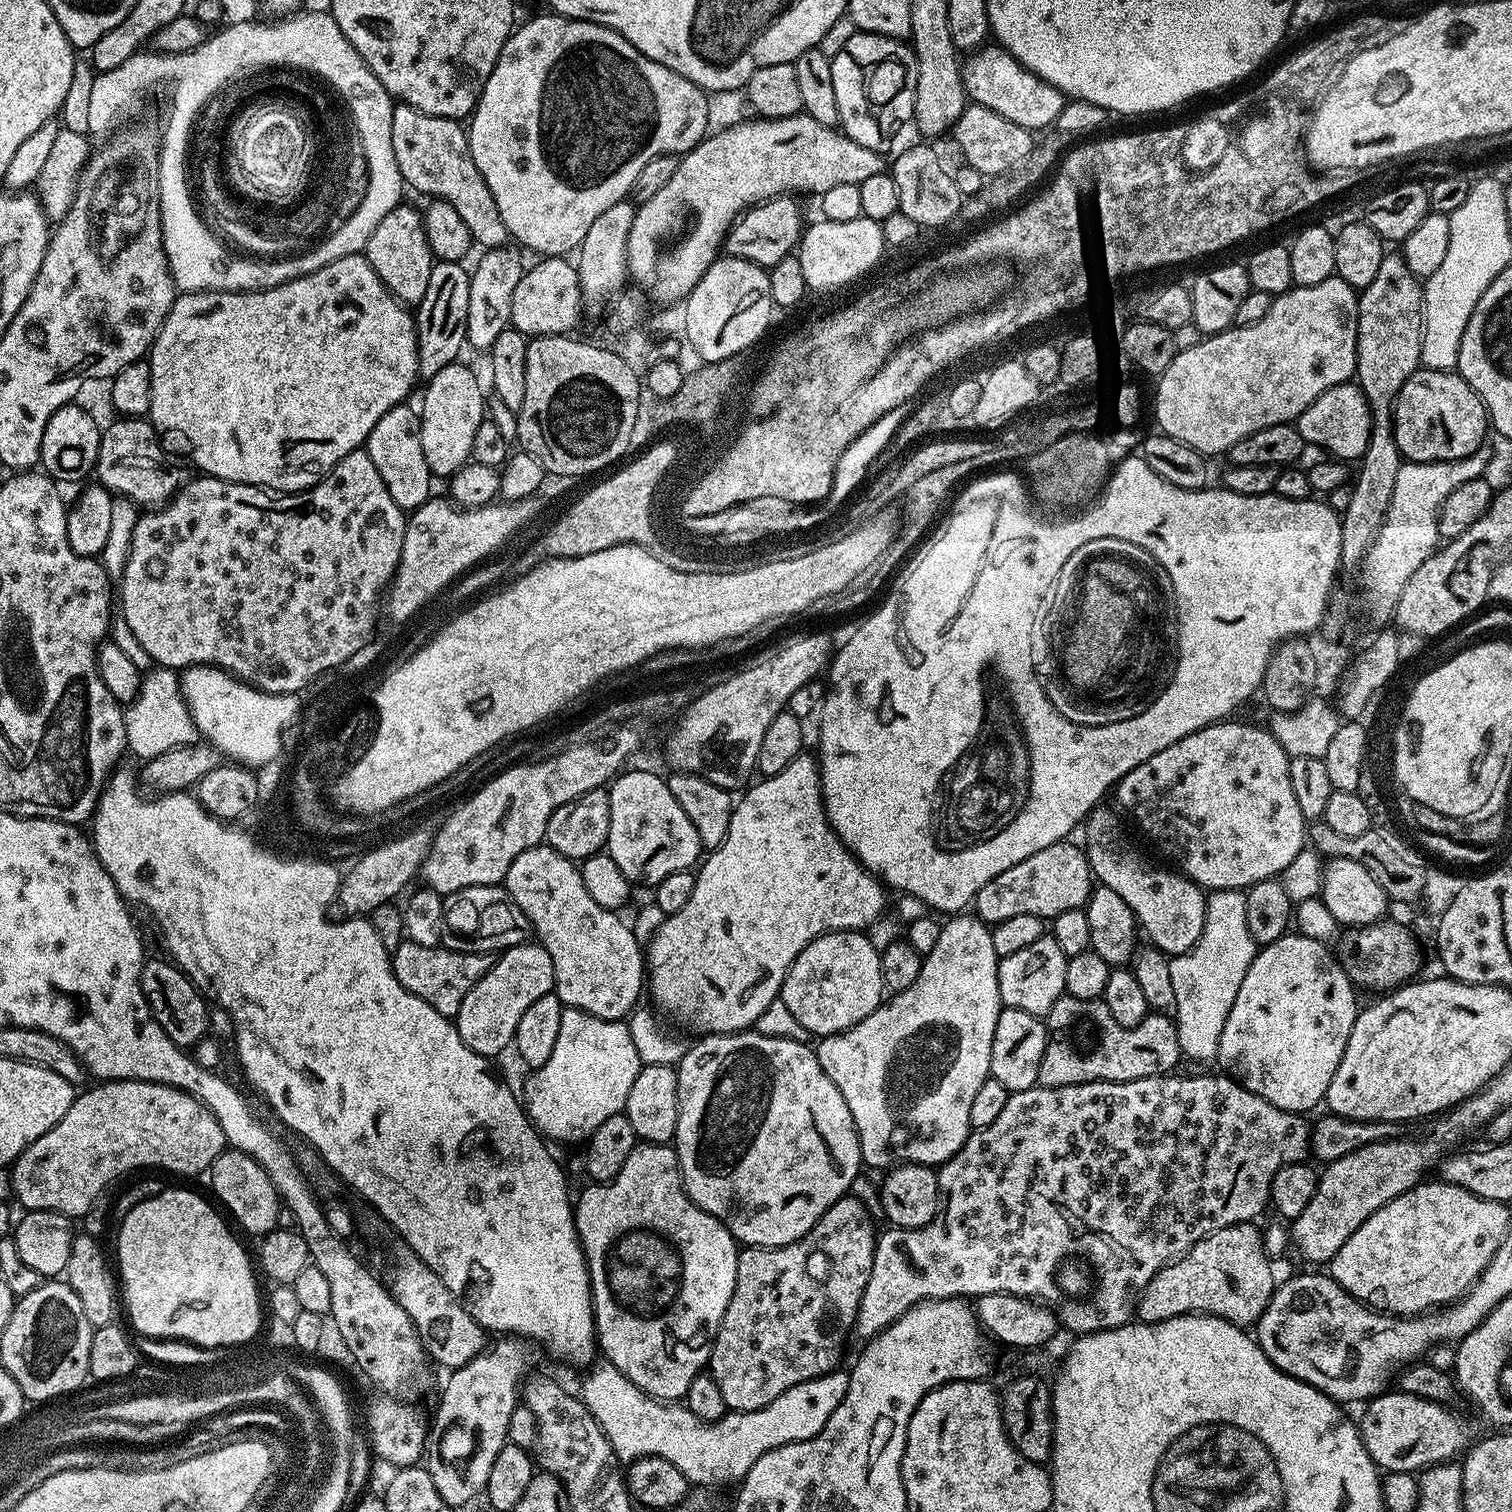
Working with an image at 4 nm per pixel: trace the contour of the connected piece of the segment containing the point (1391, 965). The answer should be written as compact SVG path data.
M1400 922L1384 923L1365 924L1362 928L1341 931L1344 933L1341 934L1336 948L1334 947L1334 952L1340 967L1353 985L1388 990L1407 981L1411 977L1408 975L1415 970L1416 963L1420 960L1420 952L1416 949L1415 942L1408 937L1408 932L1404 929L1407 927Z

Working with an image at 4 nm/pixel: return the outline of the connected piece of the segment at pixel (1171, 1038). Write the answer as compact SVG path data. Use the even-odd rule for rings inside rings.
M1064 994L1055 1000L1052 1008L1046 1014L1046 1027L1048 1029L1048 1045L1042 1054L1040 1068L1036 1071L1036 1078L1041 1088L1061 1088L1062 1086L1074 1086L1086 1084L1095 1080L1106 1082L1130 1082L1138 1078L1150 1078L1167 1073L1168 1068L1176 1059L1181 1059L1180 1047L1176 1045L1176 1031L1173 1023L1162 1017L1165 1015L1145 1015L1143 1020L1134 1026L1121 1028L1119 1024L1111 1022L1096 1024L1096 1020L1090 1013L1084 1012L1085 1001L1076 1000L1073 996Z

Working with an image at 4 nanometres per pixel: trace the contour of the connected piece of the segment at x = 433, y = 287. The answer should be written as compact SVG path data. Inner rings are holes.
M440 260L433 263L430 278L426 282L426 294L420 299L414 312L416 326L416 358L418 361L418 376L427 382L442 370L442 366L453 363L457 359L460 346L456 341L456 332L461 331L468 309L469 269L460 262Z

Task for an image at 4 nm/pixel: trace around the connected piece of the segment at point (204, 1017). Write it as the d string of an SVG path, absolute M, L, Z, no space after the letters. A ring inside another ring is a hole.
M145 959L140 969L140 989L146 998L148 1008L152 1011L152 1017L158 1022L158 1026L162 1026L170 1042L174 1042L179 1048L192 1050L209 1035L209 1005L205 997L193 987L192 981L180 969L167 959Z

